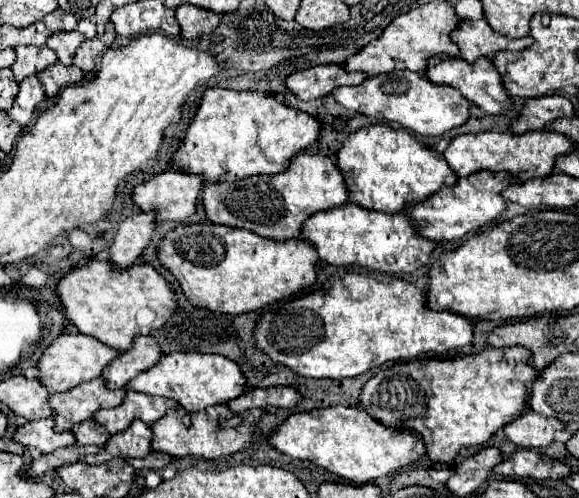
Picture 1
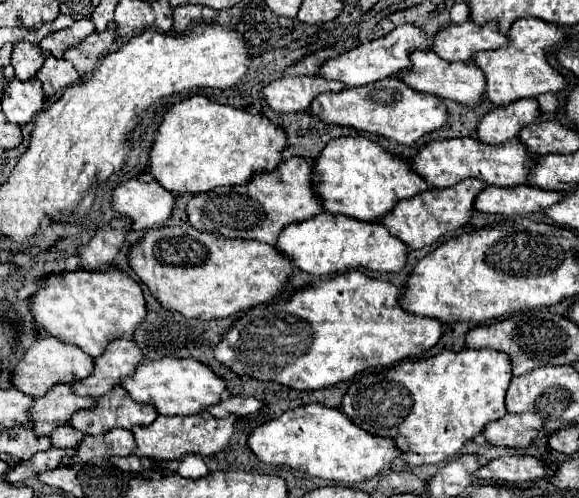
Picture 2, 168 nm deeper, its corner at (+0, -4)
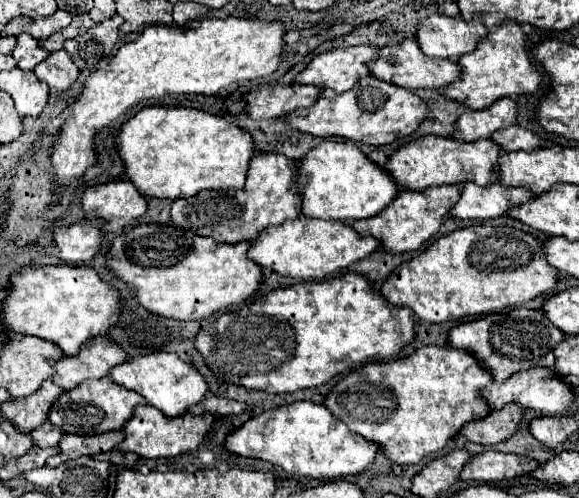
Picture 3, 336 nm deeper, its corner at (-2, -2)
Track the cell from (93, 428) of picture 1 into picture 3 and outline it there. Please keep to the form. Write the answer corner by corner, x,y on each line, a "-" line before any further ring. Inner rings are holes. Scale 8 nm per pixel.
44,422
44,424
38,426
38,430
34,430
30,436
34,438
34,442
36,442
40,448
48,448
48,446
58,446
58,442
60,442
60,438
64,436
64,432
62,432
58,426
54,426
54,424
50,424
50,422

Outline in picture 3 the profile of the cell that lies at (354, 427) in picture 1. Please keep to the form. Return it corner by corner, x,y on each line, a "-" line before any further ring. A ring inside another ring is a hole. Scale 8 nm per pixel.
310,400
294,402
250,418
226,438
226,448
240,456
266,460
290,474
302,474
318,480
336,480
360,474
380,452
376,442
368,442
360,434
350,432
348,426
334,418
324,404
314,404

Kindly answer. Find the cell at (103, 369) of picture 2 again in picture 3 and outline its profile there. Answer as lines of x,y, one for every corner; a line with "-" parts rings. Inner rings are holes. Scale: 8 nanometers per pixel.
108,336
90,338
90,342
82,344
82,350
78,356
66,356
58,362
54,362
56,374
54,384
58,384
64,390
72,390
80,386
88,378
104,378
110,374
110,370
118,364
124,364
128,360
126,350
118,346

